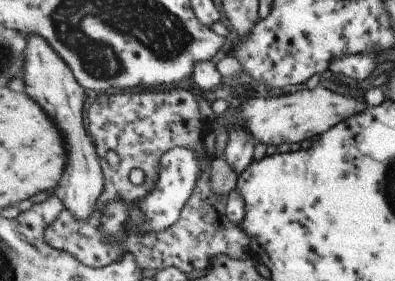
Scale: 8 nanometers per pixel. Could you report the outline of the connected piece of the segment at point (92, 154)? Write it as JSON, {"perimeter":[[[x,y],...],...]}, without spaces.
{"perimeter":[[[26,33],[26,37],[30,43],[26,49],[26,71],[22,77],[25,81],[25,92],[32,95],[32,99],[36,99],[48,111],[48,115],[52,115],[52,119],[56,119],[56,125],[60,127],[60,131],[68,141],[66,143],[70,153],[68,167],[62,175],[60,186],[56,187],[53,193],[64,201],[66,209],[74,213],[78,219],[90,219],[98,209],[106,184],[98,147],[93,137],[90,137],[90,133],[85,131],[84,109],[88,103],[88,95],[86,95],[88,91],[76,78],[67,60],[56,51],[56,47],[52,47],[48,39],[44,39],[44,35]]]}

